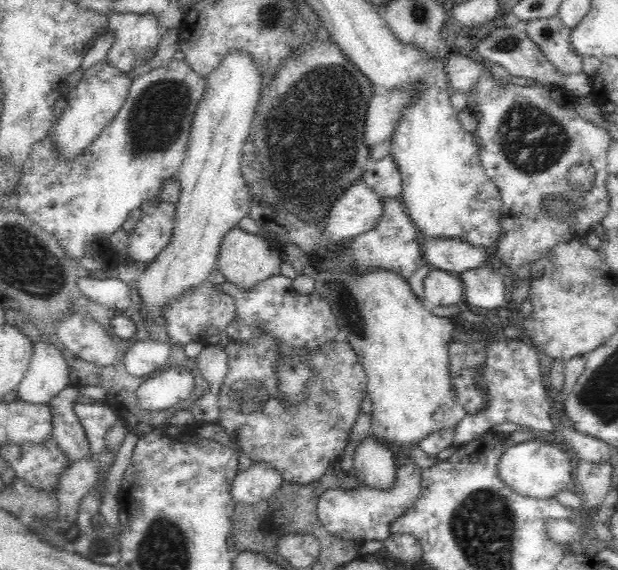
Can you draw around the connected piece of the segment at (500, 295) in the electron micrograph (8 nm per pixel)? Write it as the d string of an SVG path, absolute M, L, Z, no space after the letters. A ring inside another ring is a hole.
M493 268L470 269L458 275L465 287L466 303L474 309L508 309L508 301L504 293L506 287L500 275Z

